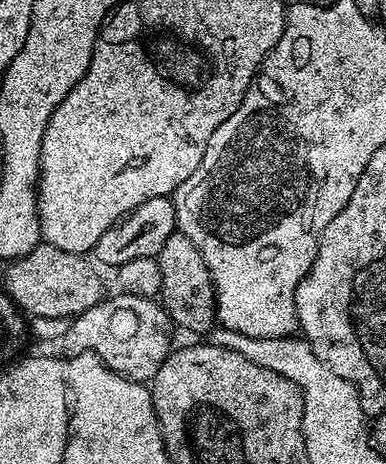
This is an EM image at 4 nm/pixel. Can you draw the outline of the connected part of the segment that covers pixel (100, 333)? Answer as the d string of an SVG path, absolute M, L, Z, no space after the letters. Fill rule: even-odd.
M127 294L109 295L98 302L98 306L90 306L81 316L71 317L66 334L62 337L62 344L76 352L93 352L104 365L114 370L119 376L127 380L151 381L154 374L158 374L158 366L173 351L172 332L174 325L163 304L156 298L138 298Z

